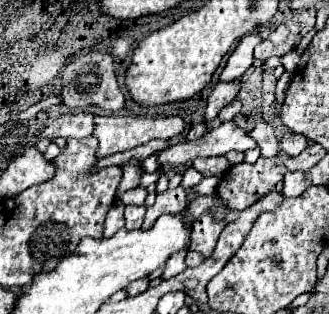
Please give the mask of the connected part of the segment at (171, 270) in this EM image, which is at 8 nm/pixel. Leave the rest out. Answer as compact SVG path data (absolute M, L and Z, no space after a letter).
M185 251L173 253L173 255L169 257L169 261L165 263L165 269L163 269L161 279L171 279L173 275L179 275L181 271L185 271Z

